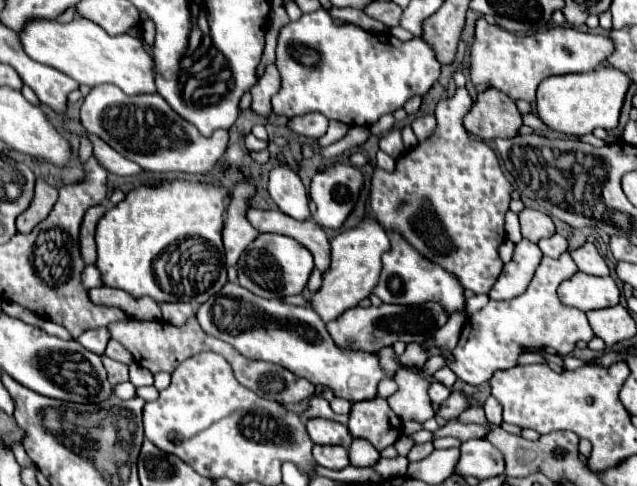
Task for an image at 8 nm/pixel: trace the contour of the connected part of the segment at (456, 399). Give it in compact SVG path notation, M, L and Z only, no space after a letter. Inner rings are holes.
M453 391L453 395L447 399L447 403L439 405L439 409L435 411L435 415L451 421L451 419L457 419L457 415L463 411L463 407L469 407L467 397L461 391Z

